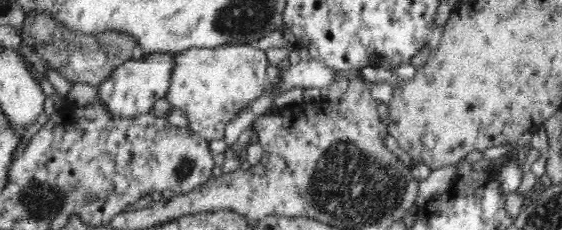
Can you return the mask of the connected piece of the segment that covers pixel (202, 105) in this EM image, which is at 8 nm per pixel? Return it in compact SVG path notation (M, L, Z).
M229 43L213 48L191 48L175 56L172 76L168 92L164 99L172 108L179 108L188 120L187 128L197 133L209 143L225 138L225 125L236 118L245 107L259 98L265 89L265 77L267 77L267 55L252 44Z

